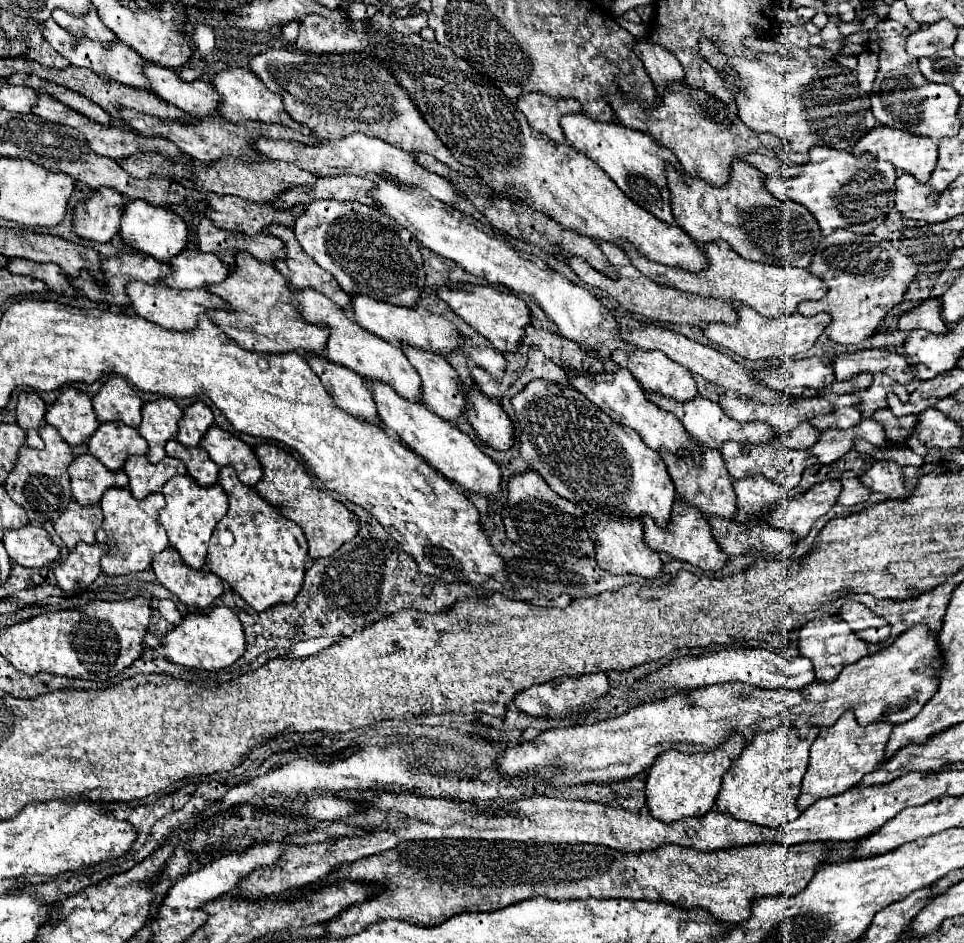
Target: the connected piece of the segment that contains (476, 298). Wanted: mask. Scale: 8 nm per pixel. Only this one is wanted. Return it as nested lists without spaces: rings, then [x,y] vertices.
[[[475,285],[475,295],[467,293],[465,289],[449,291],[447,287],[441,287],[437,291],[437,297],[443,299],[467,325],[471,325],[475,331],[487,337],[497,351],[517,353],[517,347],[521,345],[521,339],[525,335],[525,327],[531,323],[531,309],[523,299],[515,297],[513,293],[503,293],[489,285],[487,287]]]

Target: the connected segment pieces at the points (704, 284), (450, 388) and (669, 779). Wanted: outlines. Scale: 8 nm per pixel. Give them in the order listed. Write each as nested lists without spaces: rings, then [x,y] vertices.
[[[715,241],[705,245],[705,255],[709,259],[709,267],[701,273],[685,273],[677,267],[663,267],[659,263],[653,263],[645,259],[637,249],[625,247],[625,253],[629,255],[631,263],[649,279],[653,279],[659,285],[667,285],[679,291],[687,291],[701,297],[715,297],[715,299],[727,299],[727,301],[739,301],[743,305],[753,307],[763,317],[781,317],[797,313],[797,305],[803,301],[819,301],[829,291],[827,283],[821,281],[821,277],[813,275],[809,269],[797,269],[797,267],[773,267],[765,263],[753,263],[739,257],[725,241]]]
[[[405,345],[401,347],[423,379],[423,405],[449,423],[463,415],[467,389],[461,385],[459,375],[449,365],[449,361],[431,351],[421,351]]]
[[[733,733],[727,743],[717,747],[711,753],[683,755],[679,751],[665,751],[657,757],[655,765],[647,771],[647,809],[649,813],[663,823],[673,823],[683,817],[701,817],[715,807],[717,793],[721,789],[721,779],[731,767],[731,763],[741,755],[745,741],[739,733]]]

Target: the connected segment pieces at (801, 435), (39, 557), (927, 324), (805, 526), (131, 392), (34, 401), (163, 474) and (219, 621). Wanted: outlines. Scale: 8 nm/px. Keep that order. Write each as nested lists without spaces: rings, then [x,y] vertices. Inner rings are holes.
[[[801,423],[795,433],[787,433],[787,435],[781,435],[779,441],[789,447],[789,449],[809,449],[809,445],[815,445],[817,443],[817,429],[811,425],[811,423]]]
[[[25,525],[21,529],[5,531],[3,545],[11,561],[27,569],[41,569],[59,559],[59,547],[39,525]]]
[[[927,299],[919,303],[913,311],[907,311],[899,319],[901,331],[913,331],[913,329],[925,329],[931,333],[945,333],[947,325],[941,319],[941,299]]]
[[[833,479],[819,483],[801,497],[785,501],[779,507],[771,509],[769,521],[771,525],[789,529],[803,539],[811,531],[813,523],[831,511],[831,507],[837,503],[839,493],[841,493],[841,481]]]
[[[111,377],[101,391],[93,397],[93,407],[99,423],[123,421],[129,427],[141,425],[141,407],[143,401],[135,389],[121,377]]]
[[[23,391],[19,395],[19,401],[17,401],[17,425],[21,425],[21,429],[25,429],[25,433],[27,433],[27,447],[41,449],[43,441],[41,441],[37,429],[43,425],[45,411],[47,411],[47,407],[45,407],[43,399],[35,391]]]
[[[129,457],[123,465],[123,471],[129,477],[129,491],[135,499],[145,499],[151,493],[159,493],[161,487],[175,475],[185,475],[187,469],[183,461],[165,457],[157,465],[151,465],[147,457]]]
[[[215,607],[209,613],[191,613],[181,625],[173,627],[163,635],[163,655],[171,663],[199,669],[199,671],[219,671],[233,665],[245,653],[245,635],[239,617],[229,607]]]

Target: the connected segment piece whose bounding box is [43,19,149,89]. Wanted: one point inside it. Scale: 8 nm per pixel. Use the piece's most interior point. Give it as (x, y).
(117, 60)

